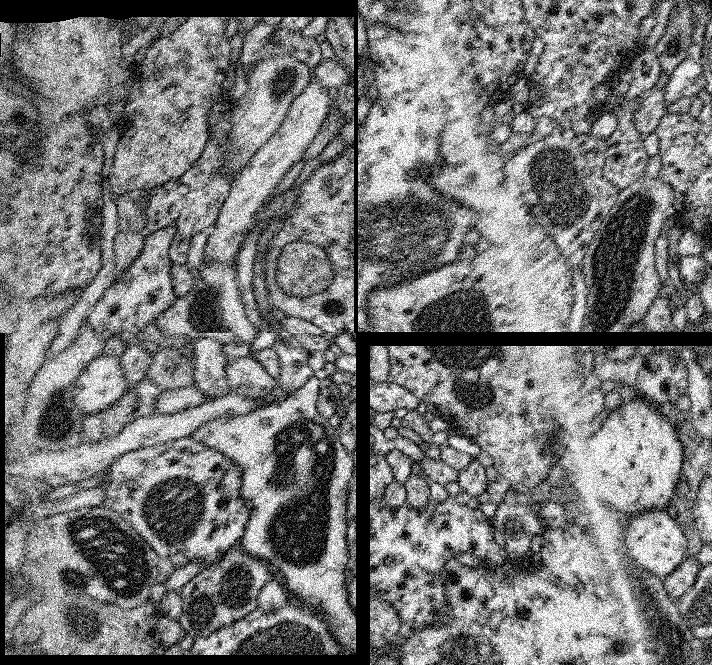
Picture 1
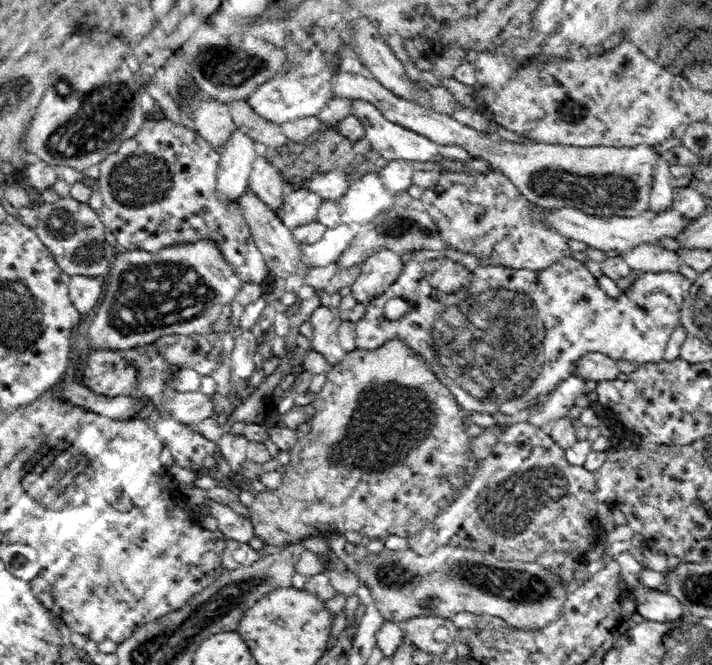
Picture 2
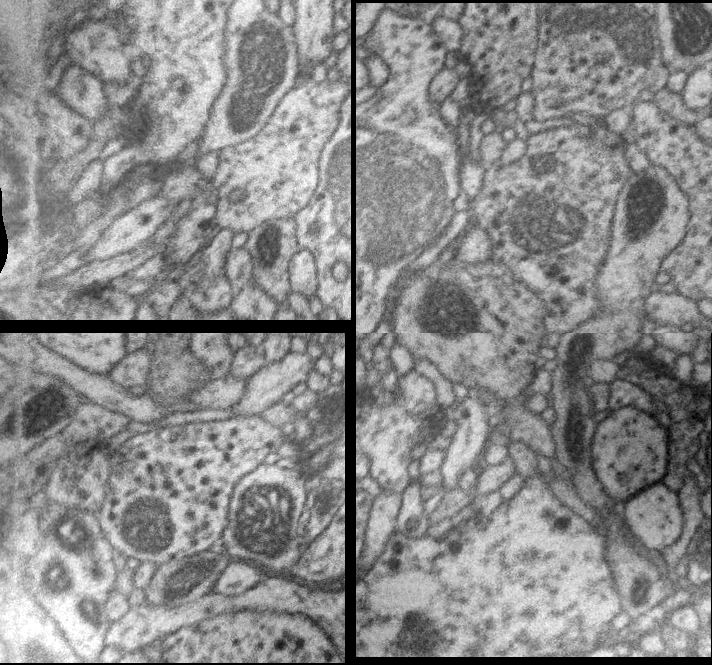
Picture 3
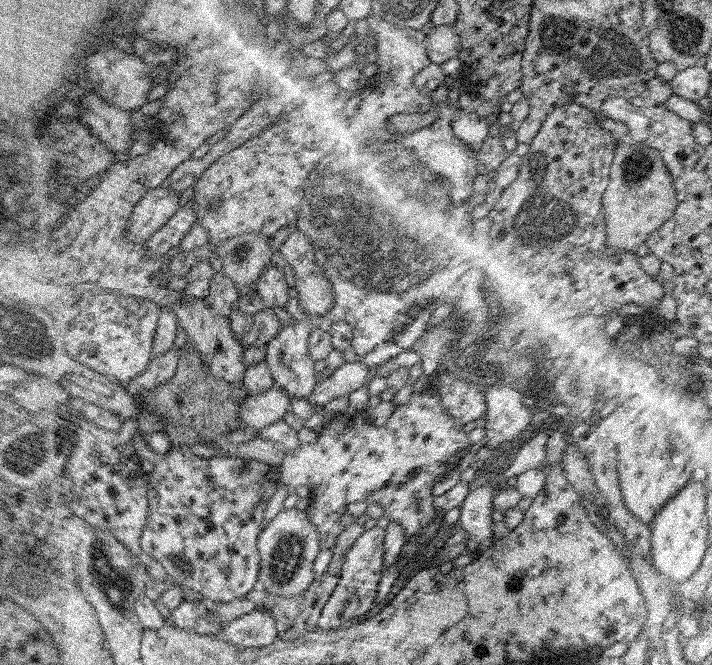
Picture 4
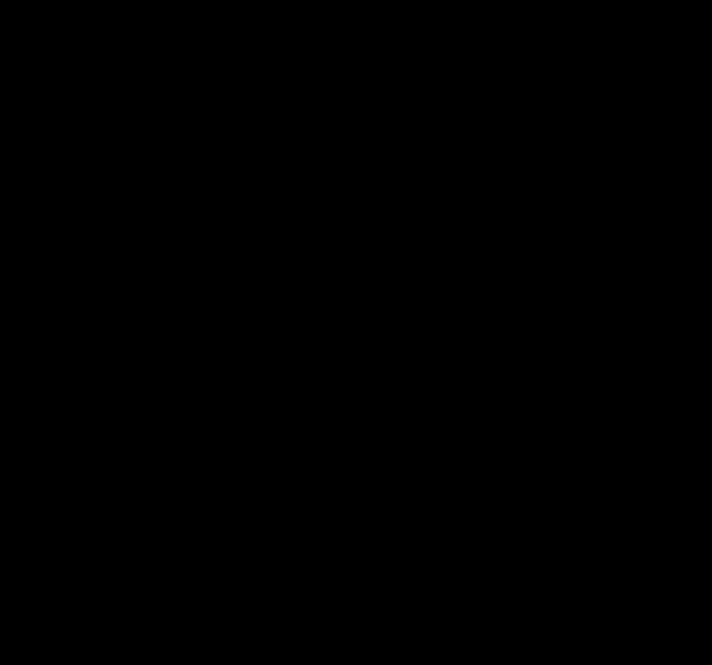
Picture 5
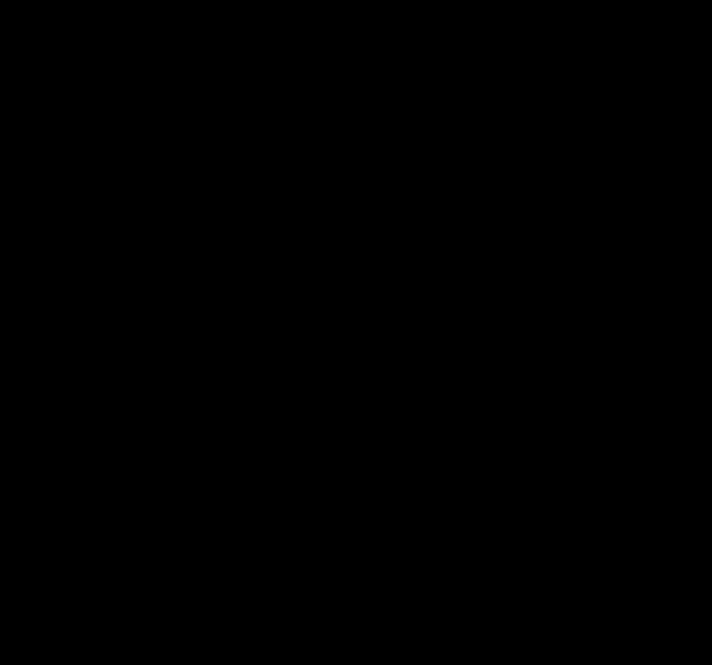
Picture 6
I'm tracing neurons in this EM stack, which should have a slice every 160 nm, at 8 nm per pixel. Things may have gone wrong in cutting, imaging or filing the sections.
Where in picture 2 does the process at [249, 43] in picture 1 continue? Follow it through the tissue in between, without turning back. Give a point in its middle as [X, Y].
[662, 194]

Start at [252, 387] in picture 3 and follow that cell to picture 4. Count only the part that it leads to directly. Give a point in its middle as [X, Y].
[346, 381]

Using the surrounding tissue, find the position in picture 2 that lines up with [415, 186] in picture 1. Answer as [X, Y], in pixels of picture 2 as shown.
[542, 341]

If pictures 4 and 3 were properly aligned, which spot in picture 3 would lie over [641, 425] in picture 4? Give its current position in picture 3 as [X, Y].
[631, 440]

